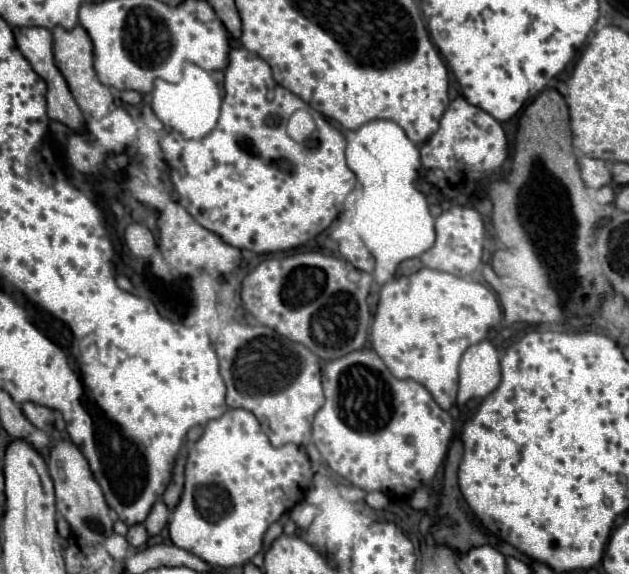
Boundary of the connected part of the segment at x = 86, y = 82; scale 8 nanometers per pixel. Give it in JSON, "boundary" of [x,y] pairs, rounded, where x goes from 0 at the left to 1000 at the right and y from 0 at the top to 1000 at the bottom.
{"boundary":[[[89,47],[83,54],[83,64],[86,64],[86,103],[89,103],[89,113],[95,120],[95,127],[102,131],[124,186],[130,190],[134,204],[140,207],[162,207],[169,204],[169,197],[175,197],[175,190],[181,186],[181,169],[175,162],[175,152],[162,148],[153,134],[153,124],[149,124],[149,99],[146,99],[146,71],[140,64],[140,57],[134,54],[134,47],[118,47],[114,54],[105,54],[99,47]]]}

